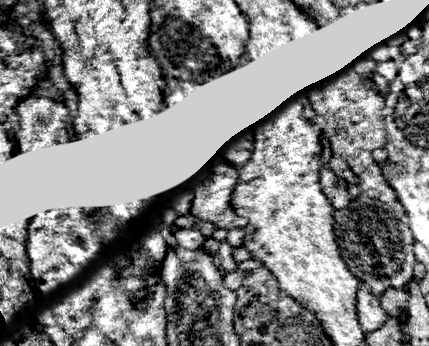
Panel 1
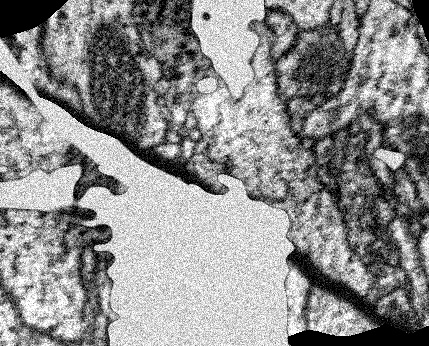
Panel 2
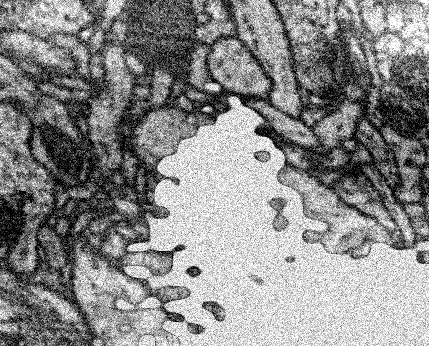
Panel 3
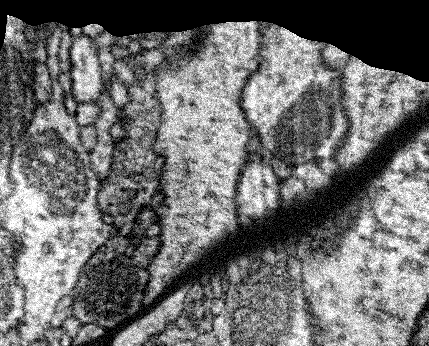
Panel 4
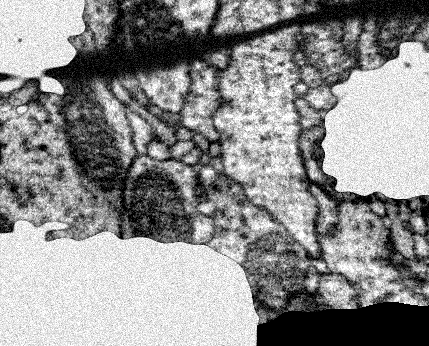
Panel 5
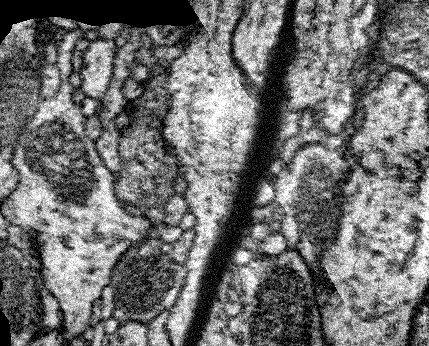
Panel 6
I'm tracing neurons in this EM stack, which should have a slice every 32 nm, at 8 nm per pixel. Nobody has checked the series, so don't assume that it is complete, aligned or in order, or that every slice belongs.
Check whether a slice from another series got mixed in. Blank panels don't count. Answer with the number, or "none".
3

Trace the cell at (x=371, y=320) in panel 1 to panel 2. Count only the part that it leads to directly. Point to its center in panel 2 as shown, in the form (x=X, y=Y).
(x=284, y=31)

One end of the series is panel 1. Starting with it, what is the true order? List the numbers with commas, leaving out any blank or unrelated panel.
1, 4, 6, 5, 2

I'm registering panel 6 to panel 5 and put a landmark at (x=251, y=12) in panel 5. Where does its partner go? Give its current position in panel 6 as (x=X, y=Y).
(x=222, y=95)

